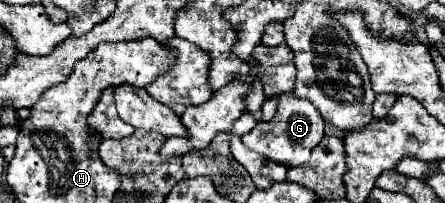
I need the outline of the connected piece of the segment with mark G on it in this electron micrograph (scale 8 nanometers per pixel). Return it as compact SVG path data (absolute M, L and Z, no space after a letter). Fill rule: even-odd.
M283 93L277 103L277 113L267 123L257 123L249 133L241 137L245 147L263 153L265 157L273 159L275 163L281 163L285 167L299 167L309 161L311 149L323 139L325 121L317 107L309 103L307 99L297 99L293 93Z

